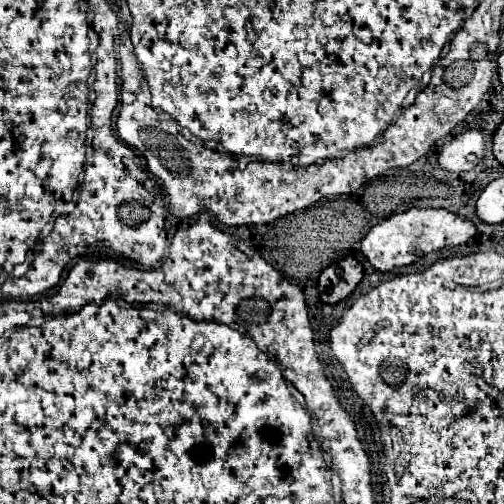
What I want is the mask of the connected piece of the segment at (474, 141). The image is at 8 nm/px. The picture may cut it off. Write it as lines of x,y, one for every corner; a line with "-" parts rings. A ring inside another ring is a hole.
468,130
438,148
438,164
448,172
466,172
478,166
484,154
484,132

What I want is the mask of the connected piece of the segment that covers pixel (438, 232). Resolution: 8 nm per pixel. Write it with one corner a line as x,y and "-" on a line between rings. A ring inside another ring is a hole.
410,208
400,214
392,214
390,218
376,224
362,240
362,254
366,260
380,272
388,272
396,266
408,266
424,254
442,250
446,246
458,246
468,242
476,234
476,226
470,220
464,220
448,210
434,208

